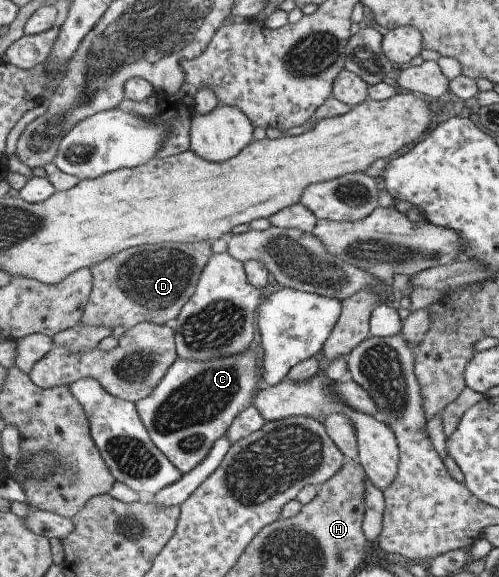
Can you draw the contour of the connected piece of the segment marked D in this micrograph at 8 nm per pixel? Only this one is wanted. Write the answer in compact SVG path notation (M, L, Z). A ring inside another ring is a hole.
M207 241L193 244L163 243L131 247L94 264L89 268L92 289L80 322L85 326L107 327L111 330L115 326L121 326L125 331L139 323L171 325L179 309L193 294L196 280L211 255L210 242Z

